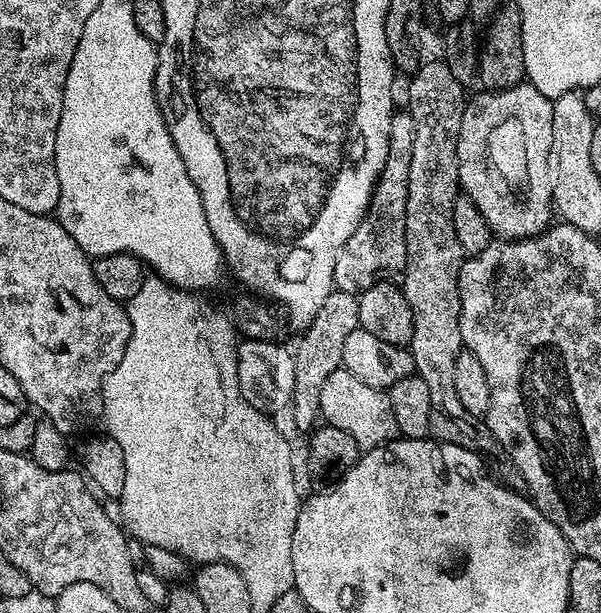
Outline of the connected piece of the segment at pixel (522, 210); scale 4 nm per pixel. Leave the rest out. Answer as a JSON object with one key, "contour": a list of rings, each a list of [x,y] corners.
{"contour":[[[522,83],[510,89],[498,89],[496,91],[480,91],[468,98],[465,110],[459,123],[459,143],[457,144],[457,183],[460,192],[479,207],[479,213],[487,219],[490,229],[498,238],[518,241],[524,237],[538,237],[549,228],[555,217],[553,207],[553,101],[542,95],[535,86]]]}

